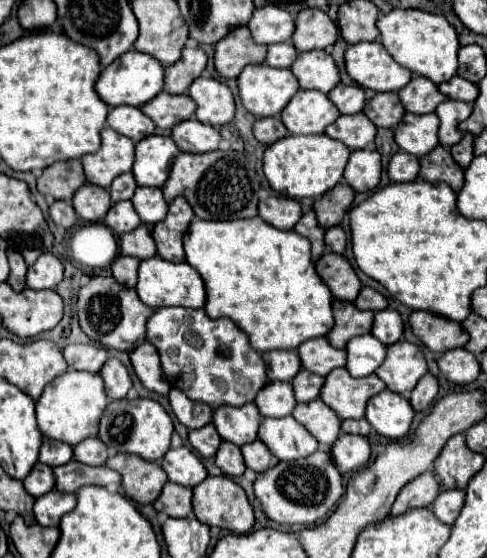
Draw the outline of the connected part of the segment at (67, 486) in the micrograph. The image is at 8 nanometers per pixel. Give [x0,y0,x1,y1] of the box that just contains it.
[54,460,120,492]

